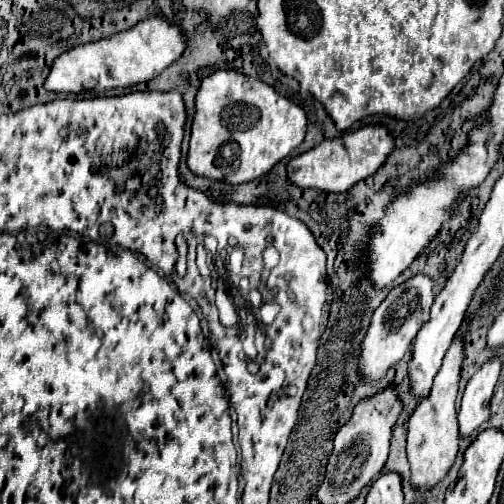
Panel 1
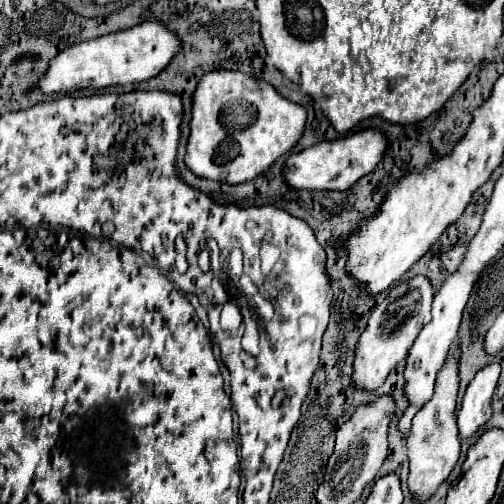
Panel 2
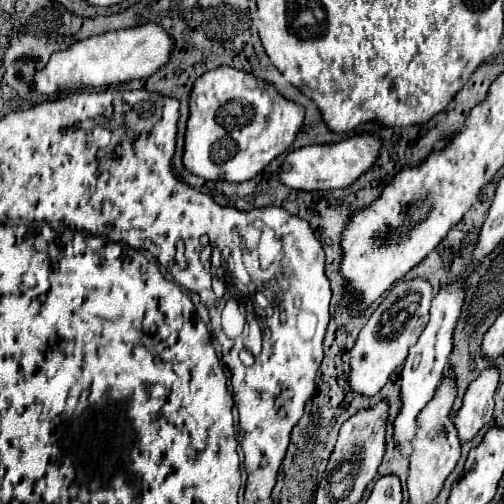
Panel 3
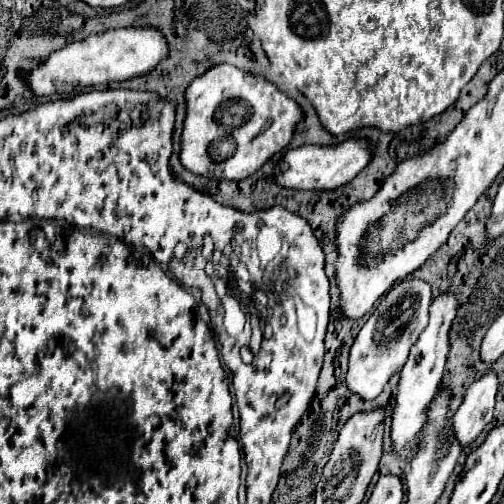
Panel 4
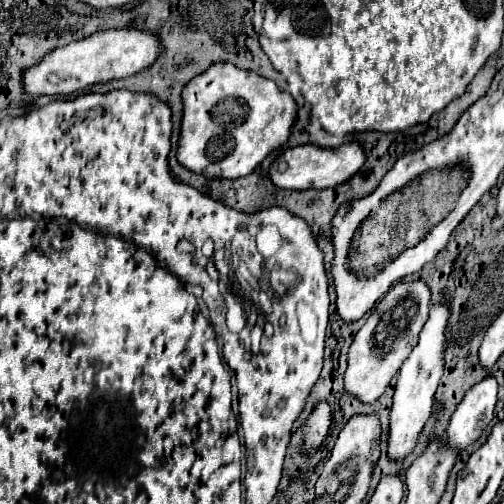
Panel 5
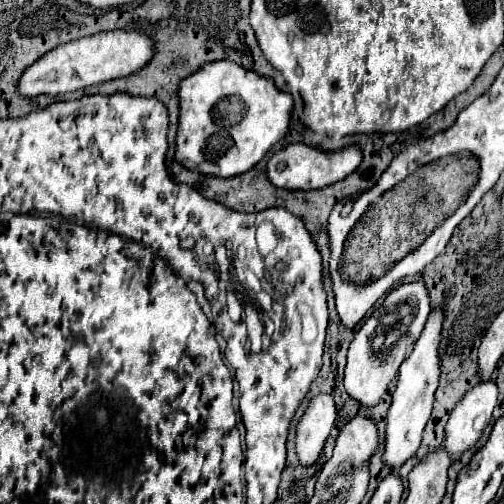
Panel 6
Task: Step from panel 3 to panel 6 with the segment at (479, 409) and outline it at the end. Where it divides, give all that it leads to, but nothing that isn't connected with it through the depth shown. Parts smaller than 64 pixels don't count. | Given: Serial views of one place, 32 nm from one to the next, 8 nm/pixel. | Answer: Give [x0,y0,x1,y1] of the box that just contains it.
[444,380,496,460]

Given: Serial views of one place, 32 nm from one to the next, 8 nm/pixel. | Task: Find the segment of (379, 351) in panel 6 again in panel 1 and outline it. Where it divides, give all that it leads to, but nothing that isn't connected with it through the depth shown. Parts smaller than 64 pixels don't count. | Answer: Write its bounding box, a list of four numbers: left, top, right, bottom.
[358,274,434,382]

